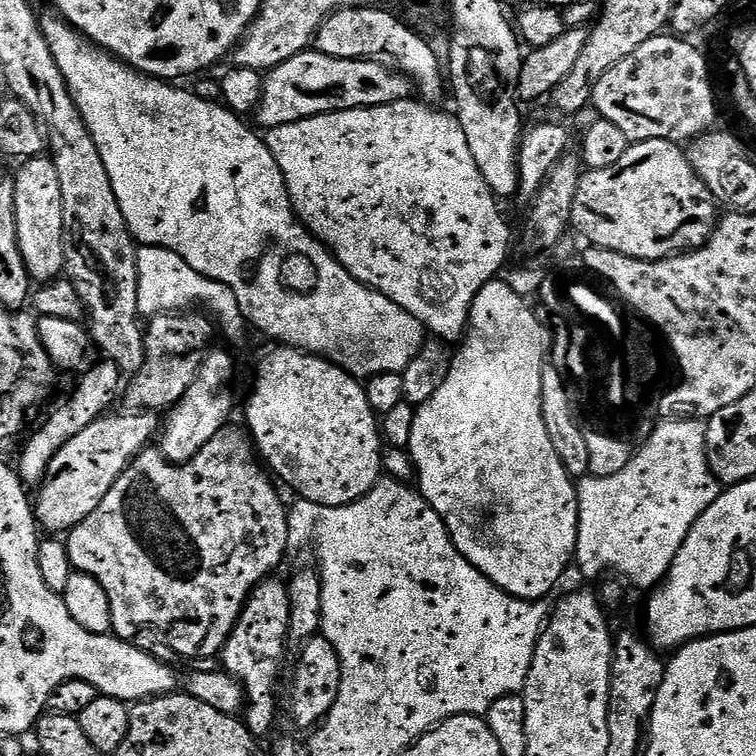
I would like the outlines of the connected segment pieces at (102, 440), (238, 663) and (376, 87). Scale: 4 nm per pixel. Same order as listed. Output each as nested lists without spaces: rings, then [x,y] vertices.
[[[127,410],[121,416],[101,414],[80,434],[75,434],[49,464],[47,476],[34,496],[34,511],[41,529],[64,534],[77,528],[106,498],[110,486],[128,469],[128,463],[153,443],[160,420],[152,410]]]
[[[271,579],[263,580],[256,589],[248,596],[247,606],[242,610],[230,638],[224,643],[222,653],[223,671],[230,673],[234,679],[239,680],[244,686],[246,693],[246,723],[252,735],[257,738],[264,738],[264,735],[272,728],[276,720],[276,667],[280,664],[280,636],[282,640],[282,616],[276,612],[263,612],[260,608],[268,608],[272,604],[272,583]]]
[[[309,50],[294,54],[294,58],[282,62],[264,76],[258,117],[261,129],[267,130],[311,116],[393,104],[409,99],[413,92],[414,85],[409,77],[379,59],[334,58],[330,54]]]

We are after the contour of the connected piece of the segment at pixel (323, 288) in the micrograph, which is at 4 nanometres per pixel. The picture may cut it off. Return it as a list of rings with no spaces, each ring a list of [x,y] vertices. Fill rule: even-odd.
[[[59,15],[43,17],[42,27],[44,37],[50,48],[50,54],[54,56],[54,62],[58,64],[58,70],[62,70],[62,78],[66,78],[68,92],[74,98],[76,108],[82,114],[90,134],[94,138],[94,146],[98,146],[98,154],[102,154],[102,162],[106,166],[106,174],[110,174],[110,182],[114,186],[114,198],[118,198],[118,206],[122,210],[122,218],[126,218],[126,226],[130,230],[132,239],[137,245],[149,248],[165,248],[190,262],[194,270],[203,276],[215,276],[218,282],[230,286],[234,290],[234,298],[238,298],[238,306],[242,306],[242,314],[249,325],[252,324],[260,332],[265,332],[272,340],[280,340],[281,345],[289,348],[298,348],[302,352],[314,356],[323,356],[325,360],[336,364],[339,368],[345,368],[357,378],[377,376],[383,372],[403,373],[404,369],[417,359],[418,340],[422,335],[421,324],[404,309],[400,309],[394,302],[388,300],[382,293],[373,288],[366,287],[358,282],[341,266],[332,256],[332,252],[325,244],[320,243],[296,217],[292,208],[292,199],[288,193],[288,187],[284,181],[282,170],[278,162],[274,162],[274,154],[270,154],[267,143],[256,136],[224,136],[224,112],[223,103],[215,104],[206,102],[196,96],[195,91],[184,88],[176,88],[175,83],[166,80],[157,80],[154,76],[148,76],[144,72],[137,72],[135,68],[119,60],[110,52],[105,52],[98,44],[92,43],[83,32],[73,28],[67,20]]]

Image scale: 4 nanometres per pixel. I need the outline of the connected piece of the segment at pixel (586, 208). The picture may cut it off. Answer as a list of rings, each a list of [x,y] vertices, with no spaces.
[[[669,140],[633,143],[614,166],[593,168],[580,178],[578,194],[574,194],[573,229],[577,228],[594,248],[605,248],[639,260],[661,260],[701,248],[712,236],[718,223],[718,201],[690,166],[685,149]]]

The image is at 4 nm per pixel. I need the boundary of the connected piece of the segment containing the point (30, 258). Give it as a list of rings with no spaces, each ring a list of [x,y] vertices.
[[[28,158],[14,173],[16,190],[14,208],[18,214],[18,246],[22,252],[28,274],[36,282],[57,279],[64,272],[64,211],[62,210],[62,185],[58,183],[58,170],[50,158]]]

